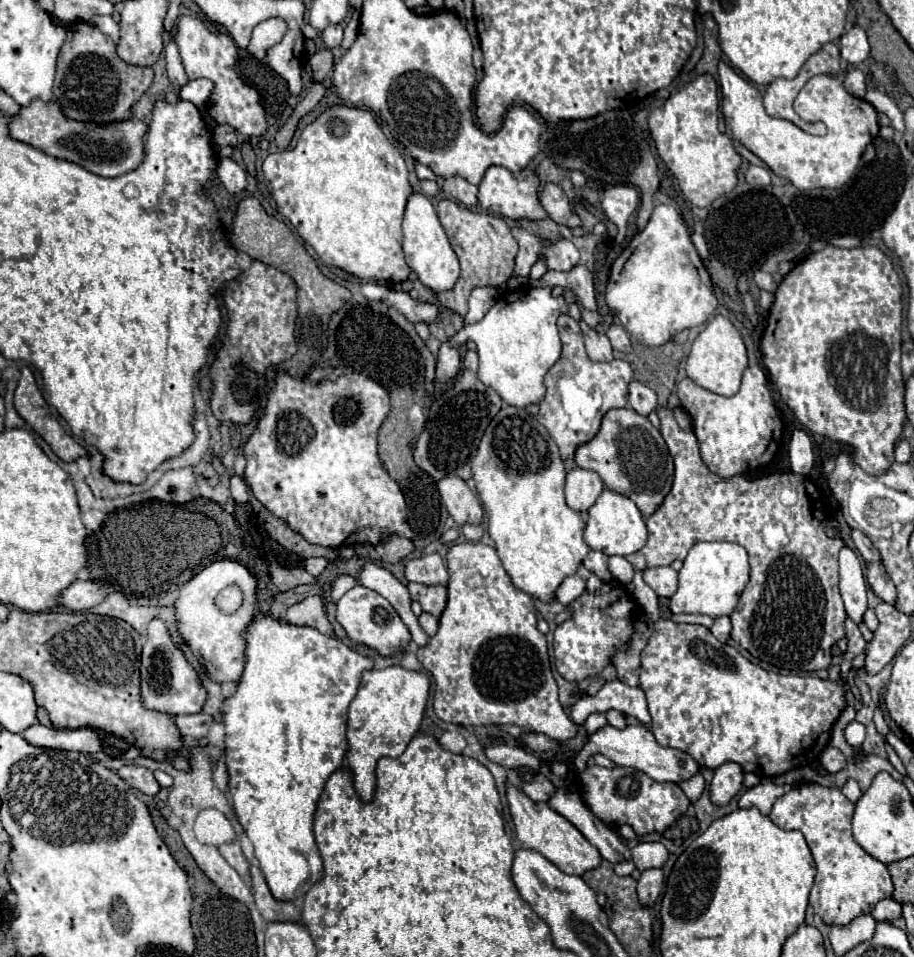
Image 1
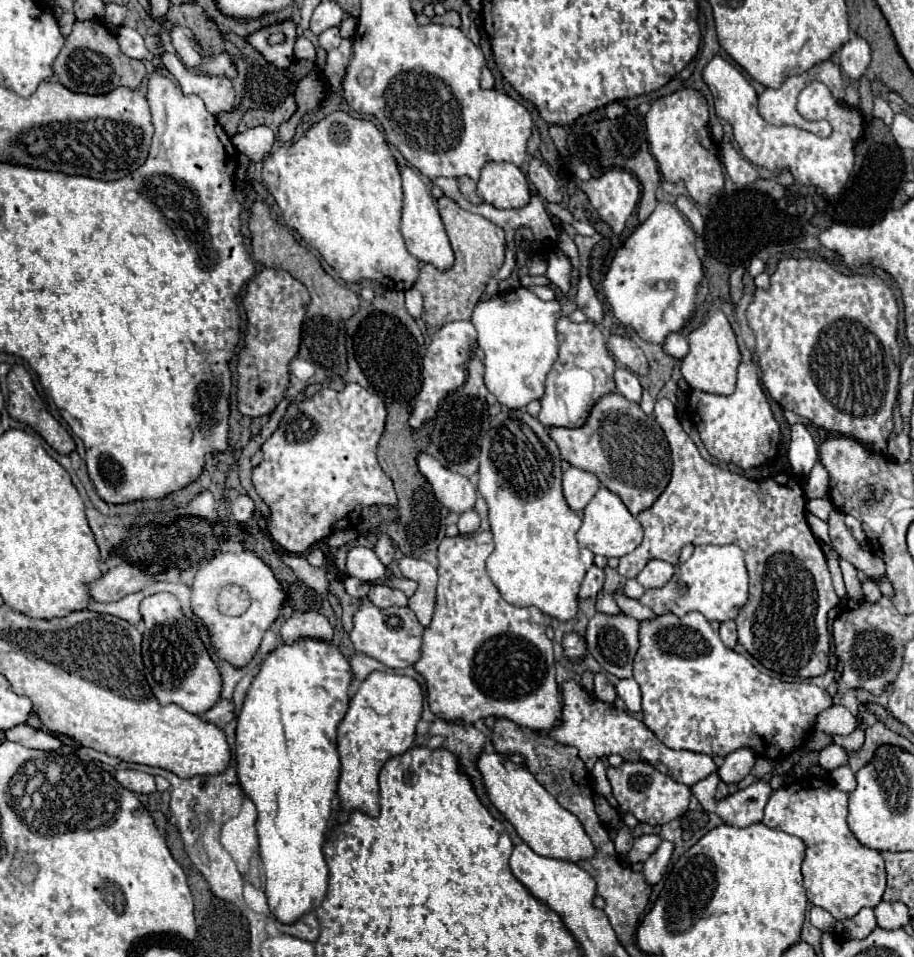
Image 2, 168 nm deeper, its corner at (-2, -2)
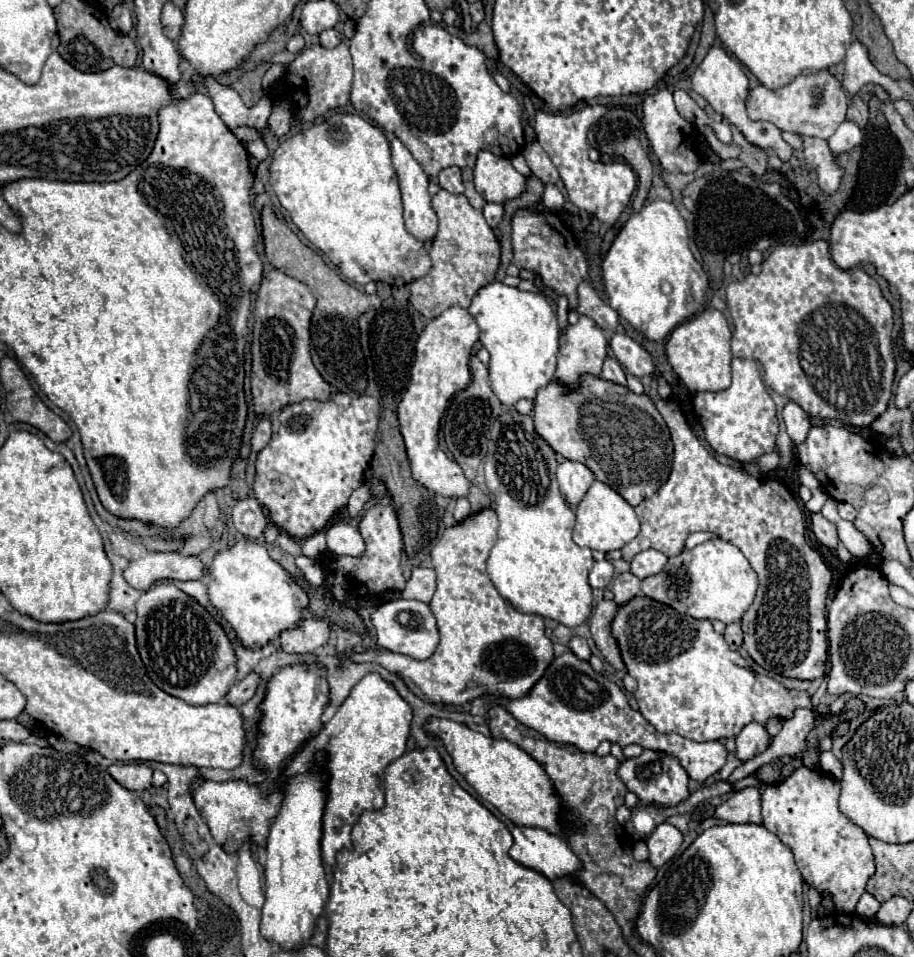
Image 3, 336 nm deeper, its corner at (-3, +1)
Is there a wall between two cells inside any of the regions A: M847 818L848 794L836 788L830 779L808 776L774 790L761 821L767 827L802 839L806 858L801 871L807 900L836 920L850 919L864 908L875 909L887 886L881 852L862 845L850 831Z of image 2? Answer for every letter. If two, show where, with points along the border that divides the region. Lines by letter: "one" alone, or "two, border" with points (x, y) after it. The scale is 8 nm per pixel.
A: one

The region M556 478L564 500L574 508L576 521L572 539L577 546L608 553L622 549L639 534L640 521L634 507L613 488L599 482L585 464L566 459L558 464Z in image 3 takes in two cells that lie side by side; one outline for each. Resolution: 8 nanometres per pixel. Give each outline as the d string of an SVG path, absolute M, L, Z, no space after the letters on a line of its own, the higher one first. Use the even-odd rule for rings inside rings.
M569 459L558 464L556 478L564 500L572 508L579 505L579 502L596 479L593 472L585 464Z
M595 479L579 505L574 508L576 517L572 539L577 546L608 553L620 550L631 542L640 531L640 521L635 509L621 494L604 482Z

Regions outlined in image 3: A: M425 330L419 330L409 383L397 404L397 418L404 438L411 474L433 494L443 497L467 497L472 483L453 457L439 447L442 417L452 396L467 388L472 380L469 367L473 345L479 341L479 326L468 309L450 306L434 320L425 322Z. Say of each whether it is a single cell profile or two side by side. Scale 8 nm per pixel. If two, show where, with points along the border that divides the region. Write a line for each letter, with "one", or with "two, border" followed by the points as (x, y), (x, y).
A: one

